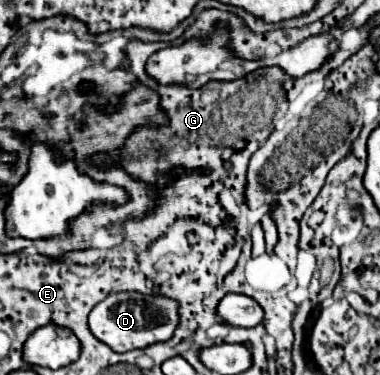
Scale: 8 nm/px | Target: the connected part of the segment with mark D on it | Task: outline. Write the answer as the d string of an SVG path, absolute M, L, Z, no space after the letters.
M110 292L92 308L88 316L88 328L114 352L130 352L136 348L146 348L154 342L168 340L178 324L176 308L178 304L174 304L174 300L160 294L144 296L138 292Z

